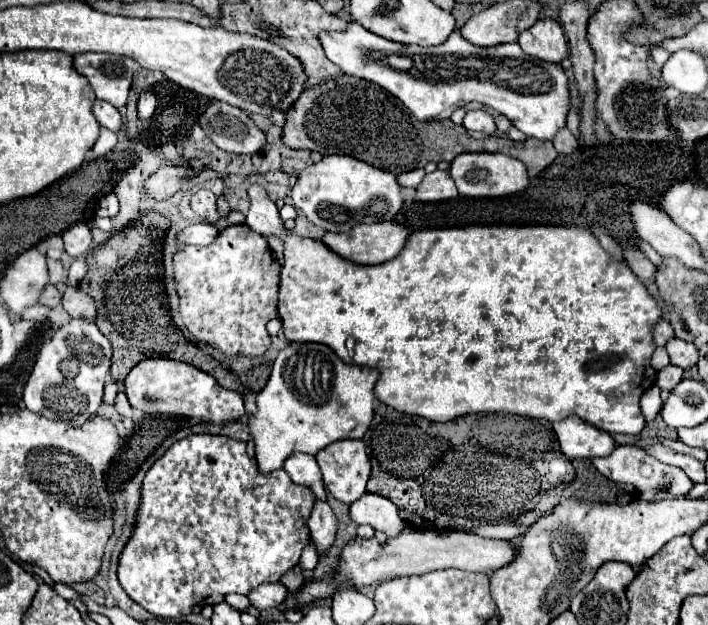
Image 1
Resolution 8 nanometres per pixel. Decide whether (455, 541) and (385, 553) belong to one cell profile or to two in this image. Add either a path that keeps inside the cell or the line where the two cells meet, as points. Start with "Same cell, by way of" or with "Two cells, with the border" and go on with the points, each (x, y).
Same cell, by way of (420, 548)

